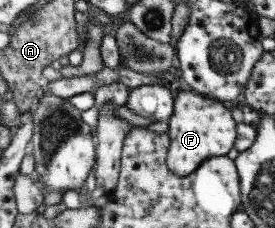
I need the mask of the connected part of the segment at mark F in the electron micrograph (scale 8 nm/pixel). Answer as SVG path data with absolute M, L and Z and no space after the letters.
M180 91L173 99L173 109L168 118L165 163L169 171L179 177L193 173L203 159L225 156L233 147L236 123L229 109L219 100L191 91Z

